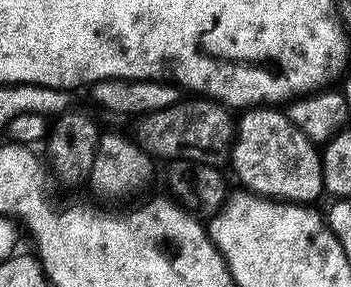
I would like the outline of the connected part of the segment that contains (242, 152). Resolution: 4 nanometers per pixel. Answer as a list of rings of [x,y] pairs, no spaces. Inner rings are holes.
[[[250,108],[246,114],[236,122],[236,133],[229,151],[228,158],[234,161],[234,170],[238,178],[243,182],[249,193],[257,194],[264,198],[279,202],[292,202],[295,204],[314,204],[318,197],[323,197],[322,185],[322,155],[319,147],[288,120],[285,113],[278,108]]]

